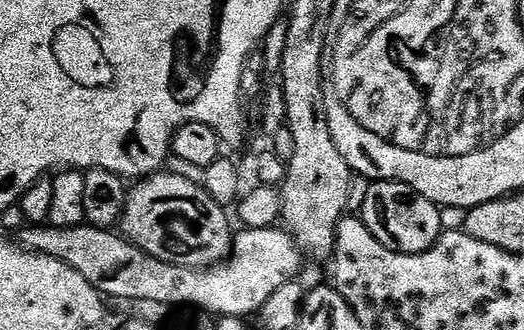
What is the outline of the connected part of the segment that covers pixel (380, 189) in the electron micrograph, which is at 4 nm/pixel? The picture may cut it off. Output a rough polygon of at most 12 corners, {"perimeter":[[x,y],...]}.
{"perimeter":[[374,181],[359,216],[383,247],[422,253],[441,238],[436,203]]}

